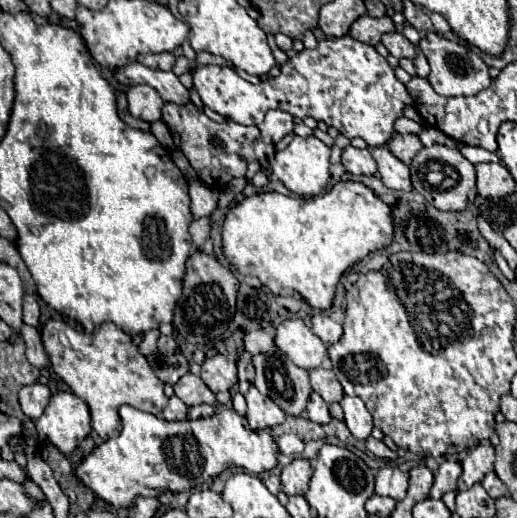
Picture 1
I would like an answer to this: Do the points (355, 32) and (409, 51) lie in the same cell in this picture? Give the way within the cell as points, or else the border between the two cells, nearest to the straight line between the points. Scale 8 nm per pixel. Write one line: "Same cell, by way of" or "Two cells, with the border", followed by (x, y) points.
Two cells, with the border (381, 43), (381, 38), (383, 34), (386, 34), (387, 32), (394, 32), (398, 29)

